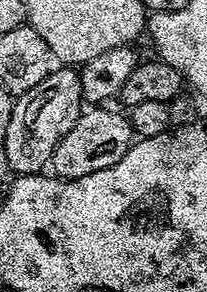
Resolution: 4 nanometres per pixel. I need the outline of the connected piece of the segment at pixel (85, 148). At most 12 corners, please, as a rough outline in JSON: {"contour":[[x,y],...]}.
{"contour":[[106,105],[83,110],[56,145],[57,178],[116,165],[136,139]]}

